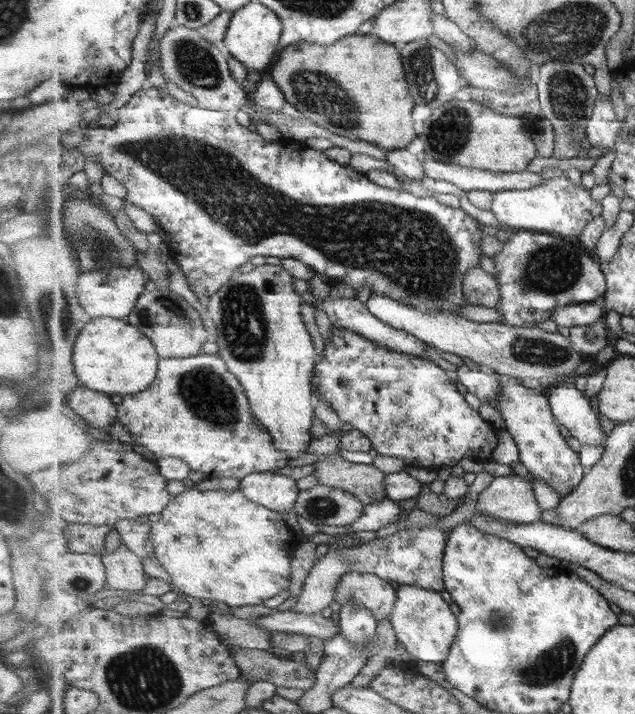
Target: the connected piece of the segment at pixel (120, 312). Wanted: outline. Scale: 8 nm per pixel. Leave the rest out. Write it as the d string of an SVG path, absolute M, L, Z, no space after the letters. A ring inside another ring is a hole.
M133 264L133 267L117 266L82 273L77 282L77 290L81 294L81 304L95 318L99 318L99 316L126 318L136 309L139 297L145 292L147 281L149 278L138 264Z

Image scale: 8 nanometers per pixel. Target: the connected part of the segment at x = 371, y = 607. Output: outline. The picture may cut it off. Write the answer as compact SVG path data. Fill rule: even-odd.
M349 572L345 573L337 584L334 600L340 606L345 606L348 602L356 602L363 609L371 611L378 622L385 621L385 619L390 619L391 612L396 608L397 587L398 585L370 572Z

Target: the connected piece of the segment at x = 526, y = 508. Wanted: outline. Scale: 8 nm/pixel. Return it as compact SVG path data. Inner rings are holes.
M516 473L496 476L489 486L478 494L476 509L486 515L515 524L541 521L544 511L535 496L533 483Z

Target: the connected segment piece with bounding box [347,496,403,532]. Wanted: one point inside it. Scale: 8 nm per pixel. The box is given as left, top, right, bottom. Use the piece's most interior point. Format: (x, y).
(381, 512)

